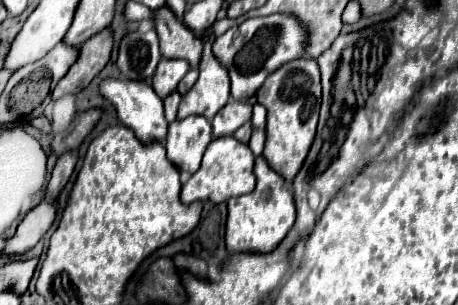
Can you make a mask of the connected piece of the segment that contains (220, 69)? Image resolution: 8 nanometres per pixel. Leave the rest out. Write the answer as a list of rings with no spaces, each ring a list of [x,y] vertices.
[[[210,43],[204,45],[198,71],[198,81],[180,101],[178,119],[188,115],[204,115],[206,119],[212,119],[230,99],[228,67],[216,59]]]

